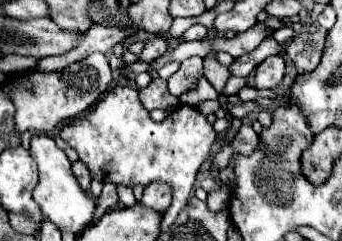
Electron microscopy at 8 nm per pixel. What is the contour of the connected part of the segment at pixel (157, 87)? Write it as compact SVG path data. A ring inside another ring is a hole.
M161 78L151 80L151 84L147 88L139 88L139 100L141 104L151 112L155 108L161 110L171 110L173 106L179 104L179 98L171 96L167 90L167 82Z

